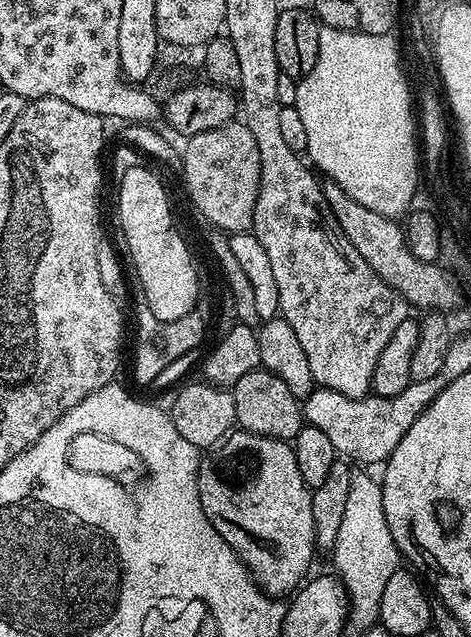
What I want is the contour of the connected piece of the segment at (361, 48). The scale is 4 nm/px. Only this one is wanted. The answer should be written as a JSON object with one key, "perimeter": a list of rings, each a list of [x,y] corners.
{"perimeter":[[[321,26],[318,61],[314,69],[297,82],[296,108],[306,125],[307,158],[317,168],[320,166],[331,182],[350,193],[358,205],[366,205],[366,209],[374,209],[374,213],[400,217],[413,206],[412,198],[420,183],[420,159],[413,154],[408,99],[395,62],[401,48],[392,38],[391,34],[367,35]]]}

